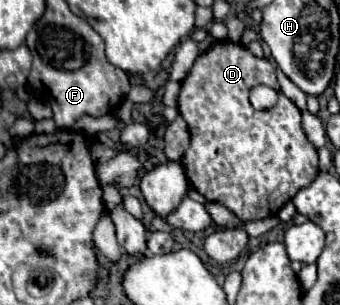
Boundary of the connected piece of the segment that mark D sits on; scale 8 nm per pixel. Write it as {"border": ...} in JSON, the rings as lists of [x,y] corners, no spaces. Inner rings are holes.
{"border":[[[218,42],[210,52],[198,56],[192,70],[182,80],[178,110],[188,122],[192,134],[190,148],[182,158],[186,178],[202,196],[224,204],[246,222],[274,216],[296,196],[298,190],[306,188],[318,176],[318,152],[302,130],[300,110],[280,92],[274,66],[268,60],[256,58],[240,44]],[[260,84],[278,92],[278,102],[270,110],[254,110],[248,100],[248,90]]]}

